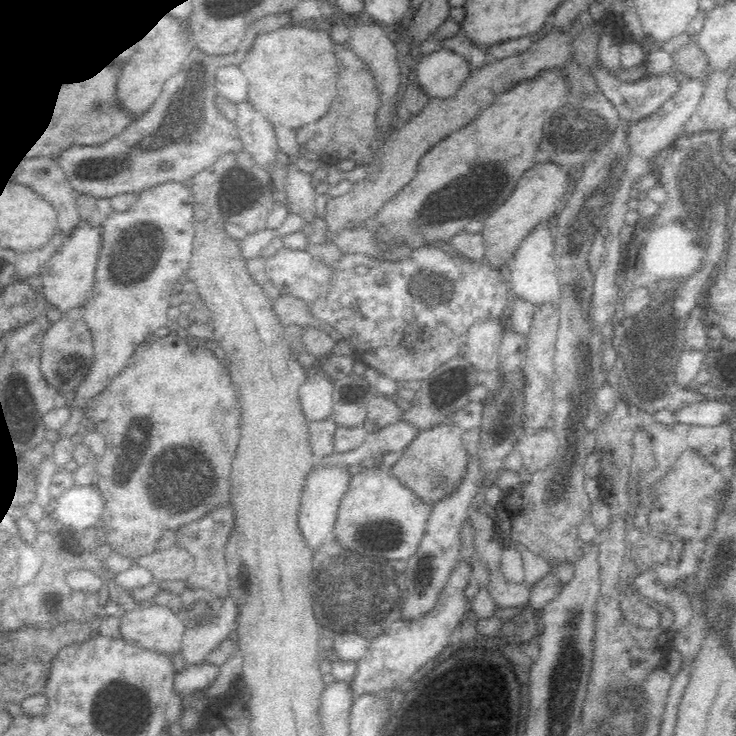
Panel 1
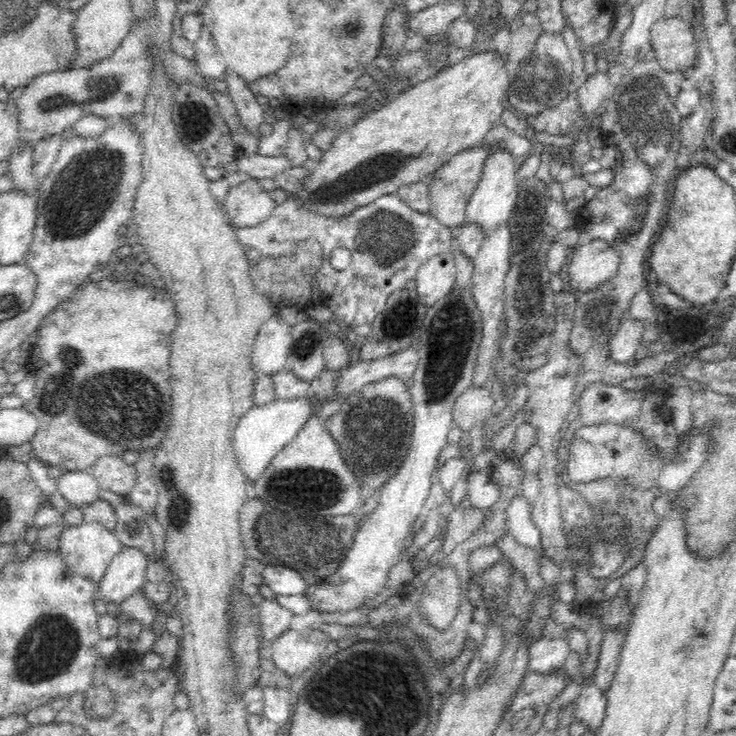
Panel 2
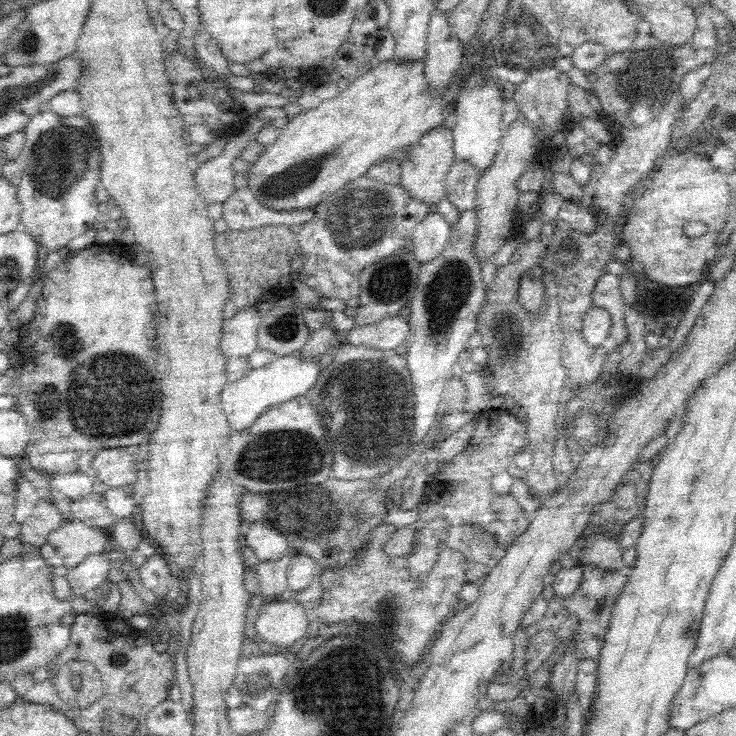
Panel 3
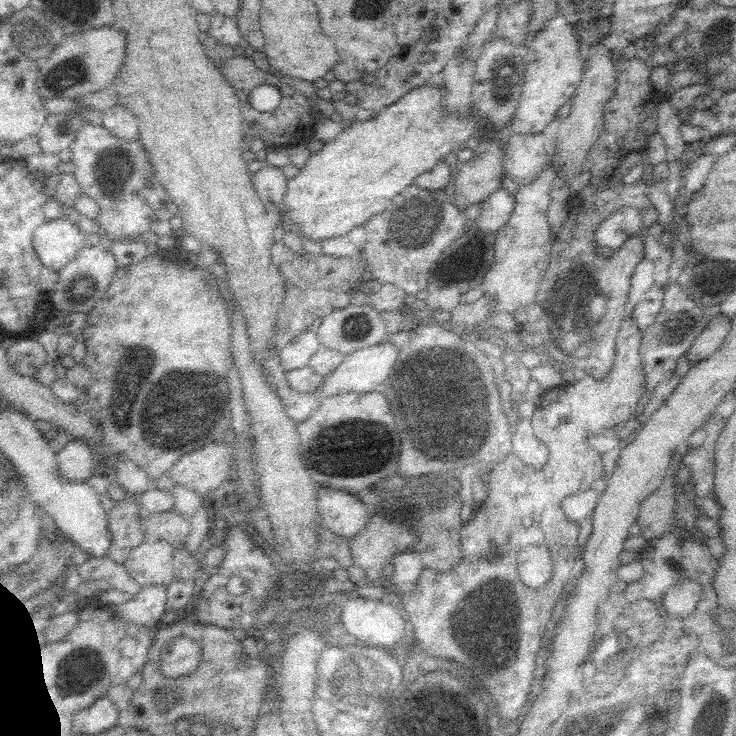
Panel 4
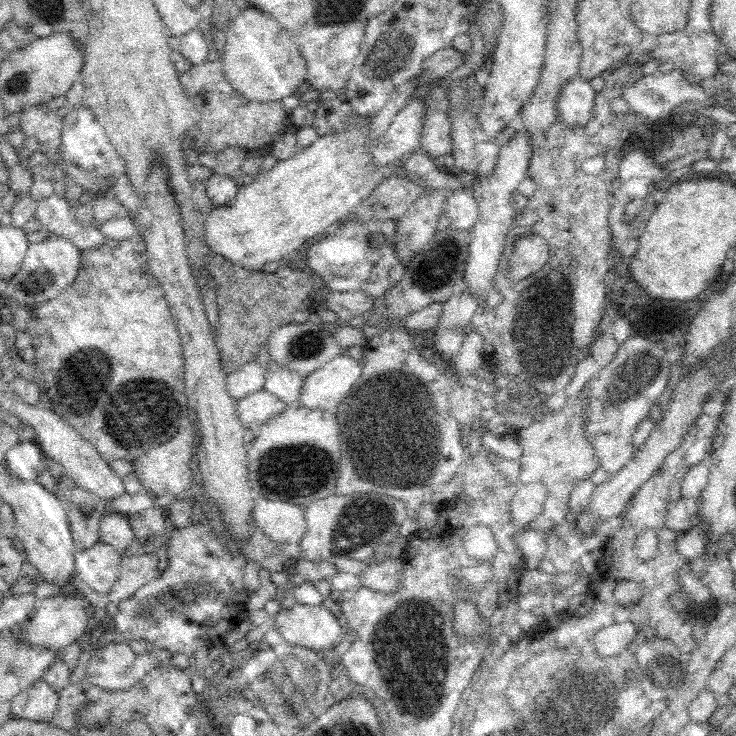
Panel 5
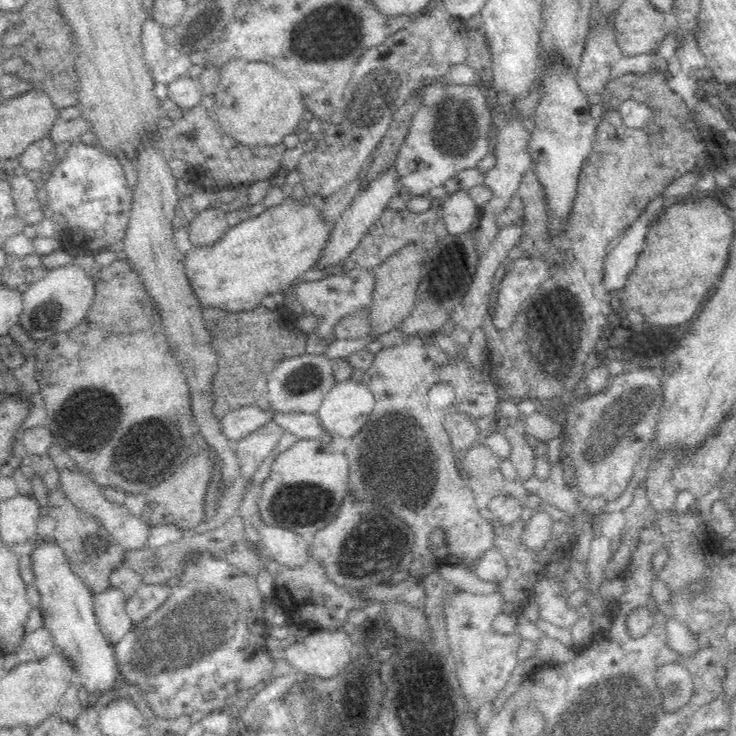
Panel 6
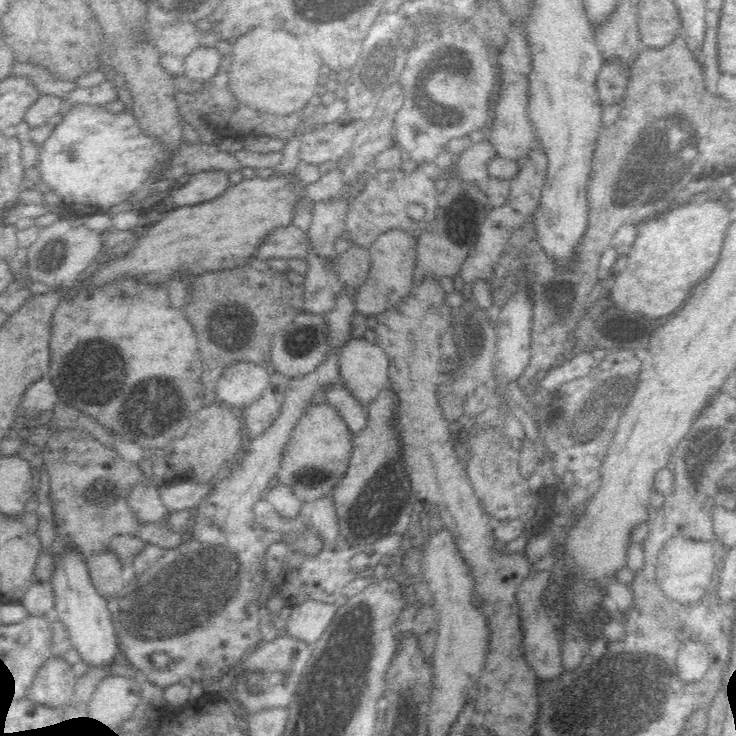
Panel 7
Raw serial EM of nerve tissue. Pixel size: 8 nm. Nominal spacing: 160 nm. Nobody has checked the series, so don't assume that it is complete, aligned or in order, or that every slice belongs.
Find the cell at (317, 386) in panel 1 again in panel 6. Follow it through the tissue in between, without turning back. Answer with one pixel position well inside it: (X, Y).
(236, 426)

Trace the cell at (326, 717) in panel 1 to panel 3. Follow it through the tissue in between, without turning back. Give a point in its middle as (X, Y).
(272, 575)

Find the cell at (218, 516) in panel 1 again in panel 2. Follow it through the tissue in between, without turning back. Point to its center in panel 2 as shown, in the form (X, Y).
(145, 495)

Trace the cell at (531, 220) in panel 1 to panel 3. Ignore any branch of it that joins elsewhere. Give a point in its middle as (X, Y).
(423, 176)

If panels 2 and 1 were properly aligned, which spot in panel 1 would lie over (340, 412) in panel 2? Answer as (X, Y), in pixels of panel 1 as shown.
(400, 457)

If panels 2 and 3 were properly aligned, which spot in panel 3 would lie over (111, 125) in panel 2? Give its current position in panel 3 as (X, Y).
(84, 107)

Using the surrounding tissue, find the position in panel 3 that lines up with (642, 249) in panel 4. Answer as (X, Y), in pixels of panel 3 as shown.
(580, 266)

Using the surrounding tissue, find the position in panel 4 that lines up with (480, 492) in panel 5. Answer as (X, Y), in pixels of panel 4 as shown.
(534, 457)

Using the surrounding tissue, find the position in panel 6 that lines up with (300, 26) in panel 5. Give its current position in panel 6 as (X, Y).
(289, 62)

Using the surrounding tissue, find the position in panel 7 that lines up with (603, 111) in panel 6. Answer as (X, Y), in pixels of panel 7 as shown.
(619, 101)

